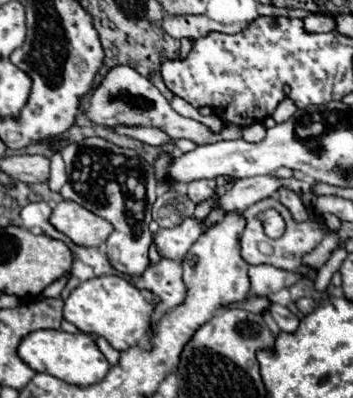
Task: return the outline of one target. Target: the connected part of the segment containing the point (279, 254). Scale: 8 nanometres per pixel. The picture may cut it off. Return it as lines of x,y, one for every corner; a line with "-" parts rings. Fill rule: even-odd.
267,197
267,199
263,199
263,201
253,203
253,205
247,207
241,215
243,215
243,219
247,221
245,231
243,231
243,235
241,235
241,257
243,257
249,265
271,263
271,265
275,265
275,267
279,267
279,269
285,269
285,271
297,271
297,273
301,273
301,275
305,275
305,277
311,277
311,279
315,277
315,271
309,271
309,267
305,267
305,265
301,263
301,257
303,257
305,253
313,251
313,247
317,247
317,243
325,237
325,231
319,227
319,223
315,223
315,221
305,221
305,223
293,221
293,217
289,215
289,211
287,211
285,207
281,207
281,203
277,203
277,199
273,199
273,197
-
267,209
279,211
279,215
285,219
285,233
283,233
281,237
277,237
277,239
269,239
269,237
265,235
263,223
261,223
261,219
259,219
259,215
261,215
263,211
267,211

